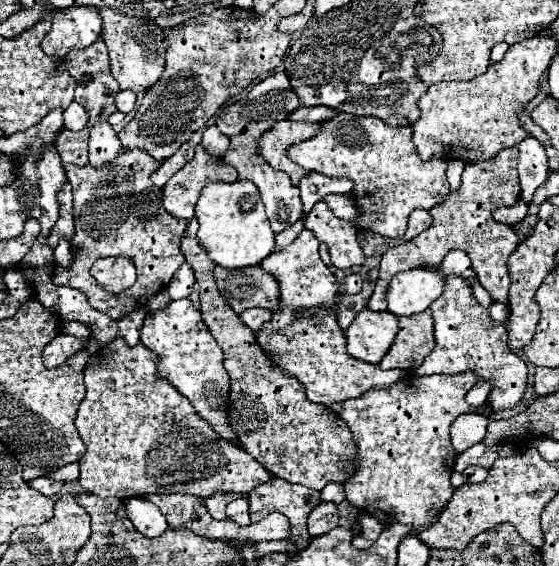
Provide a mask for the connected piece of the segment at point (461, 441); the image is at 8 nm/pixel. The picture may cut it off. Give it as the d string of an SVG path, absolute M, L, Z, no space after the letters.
M467 413L455 419L451 425L451 441L455 451L463 453L475 443L481 443L487 433L487 425L489 425L489 419L477 413Z

